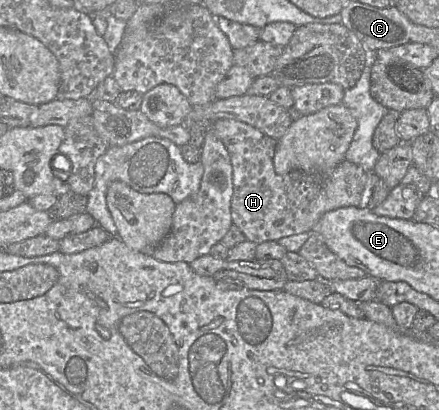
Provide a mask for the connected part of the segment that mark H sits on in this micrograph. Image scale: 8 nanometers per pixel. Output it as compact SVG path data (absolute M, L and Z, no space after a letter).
M222 118L211 123L230 156L233 173L231 218L246 239L256 244L310 232L321 215L342 207L359 207L368 173L343 160L322 172L292 170L277 174L273 158L277 140L244 122Z

